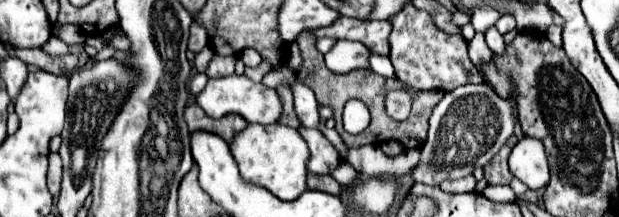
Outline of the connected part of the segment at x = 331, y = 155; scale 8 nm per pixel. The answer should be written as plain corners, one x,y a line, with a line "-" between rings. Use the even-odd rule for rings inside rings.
300,127
298,129
300,135
304,137
304,141
308,143
310,149
310,159
308,159
308,171
316,173
316,175
326,175
330,173
338,163
342,163
338,151
334,149
334,145
318,131
318,129
308,129
308,127

